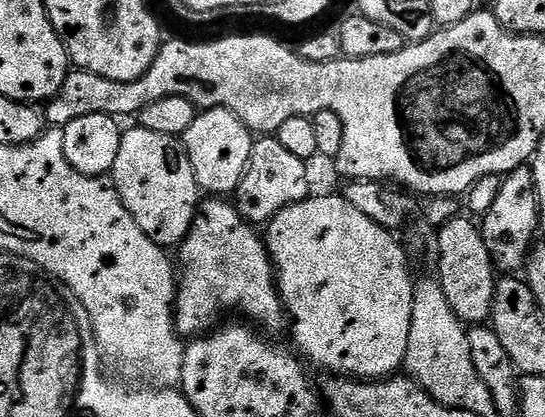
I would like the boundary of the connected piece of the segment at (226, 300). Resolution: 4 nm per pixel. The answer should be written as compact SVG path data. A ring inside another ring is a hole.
M208 200L201 205L200 209L196 211L196 219L194 224L190 228L190 232L185 236L183 242L178 247L178 253L180 253L180 262L178 258L178 266L182 271L182 277L178 282L178 289L176 291L176 330L181 336L203 336L213 329L221 321L219 320L223 314L228 314L231 310L237 310L240 314L246 314L253 323L262 322L266 326L280 326L285 325L286 311L283 302L280 301L280 292L276 284L276 271L272 265L272 258L268 254L268 247L265 239L260 238L258 235L257 227L252 223L247 222L239 212L236 211L235 205L228 200Z

